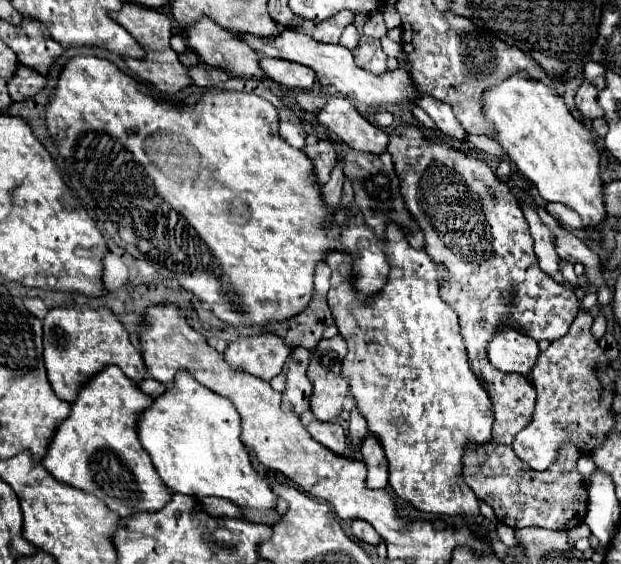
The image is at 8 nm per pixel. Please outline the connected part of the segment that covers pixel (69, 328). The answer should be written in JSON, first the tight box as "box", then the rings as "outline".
{"box":[43,308,146,400],"outline":[[[50,308],[44,318],[43,362],[48,370],[48,380],[58,398],[74,400],[82,382],[100,372],[108,364],[116,364],[122,372],[138,384],[146,376],[142,354],[132,346],[130,336],[116,314],[108,308]]]}

